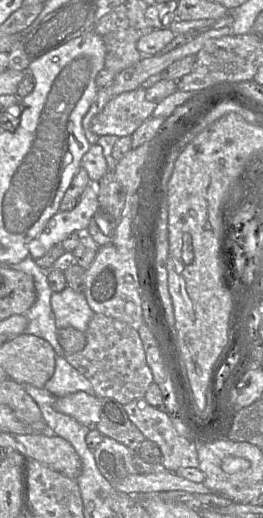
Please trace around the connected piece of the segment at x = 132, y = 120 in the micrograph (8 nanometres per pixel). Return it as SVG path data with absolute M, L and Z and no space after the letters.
M142 86L120 93L109 100L101 112L91 120L91 130L98 136L131 136L152 116L156 104L147 100Z

